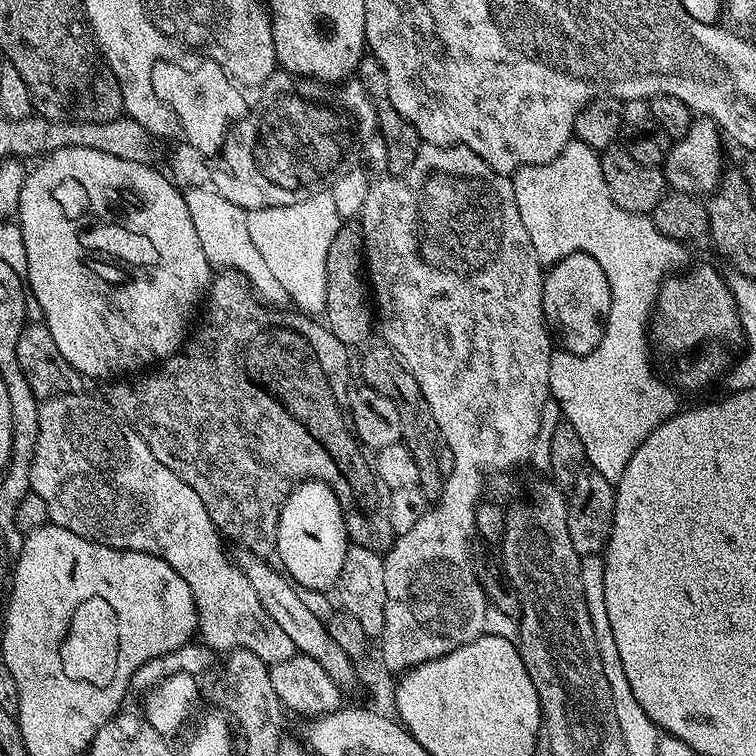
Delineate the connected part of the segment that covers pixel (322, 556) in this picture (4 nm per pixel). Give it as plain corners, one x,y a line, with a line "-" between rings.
305,480
292,491
284,503
278,522
276,556
284,563
283,571
293,576
295,583
312,591
327,593
340,579
342,562
350,541
344,528
344,515
335,492
322,482

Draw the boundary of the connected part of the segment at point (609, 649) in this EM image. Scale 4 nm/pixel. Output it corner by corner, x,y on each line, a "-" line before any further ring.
603,555
581,556
580,577
582,578
582,594
586,598
586,606
590,610
590,618
598,642
598,654
606,670
606,682
610,682
610,694
614,694
614,706
618,714
618,722
622,726
622,734
626,738
626,744
633,750
639,750
639,748
655,750
662,737
661,733
656,723
642,710
642,706
638,706
630,690
630,682
626,682
626,670
622,670
622,658
618,658
618,646
614,646
614,630
610,630
610,617
606,615
606,582
604,581
606,570

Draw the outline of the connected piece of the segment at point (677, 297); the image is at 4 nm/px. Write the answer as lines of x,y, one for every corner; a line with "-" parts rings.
696,264
689,272
683,272
672,274
665,284
663,281
659,285
650,316
651,343
672,348
676,358
684,355
685,348
696,348
696,344
724,344
724,340
736,336
736,308
732,308
732,296
728,296
729,281
724,281
712,264

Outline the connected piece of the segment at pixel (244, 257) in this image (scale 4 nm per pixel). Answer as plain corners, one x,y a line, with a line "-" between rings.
189,187
185,193
186,204
190,210
190,216
194,218
194,228
198,230
198,238
202,241
202,250
206,250
206,258
217,269
240,272
249,281
269,279
268,267
262,254
258,252
258,246
254,246
254,238
250,238
250,226
248,225
248,212
243,208
234,206
234,202
226,202
222,194
218,194
212,188

